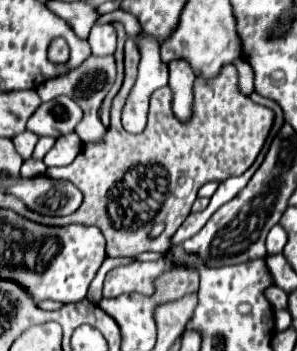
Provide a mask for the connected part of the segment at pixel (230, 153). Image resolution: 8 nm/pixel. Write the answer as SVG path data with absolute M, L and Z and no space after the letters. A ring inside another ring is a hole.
M126 40L124 82L112 100L108 130L100 142L84 144L74 162L62 168L66 170L66 174L72 174L72 184L76 184L82 190L84 194L82 206L74 214L62 218L28 212L30 220L48 226L66 226L66 224L98 226L106 238L107 256L112 258L170 250L172 236L190 214L190 206L196 200L198 188L210 180L222 182L230 176L244 174L256 160L258 152L262 150L274 120L272 110L254 104L250 98L240 94L236 68L232 64L226 64L226 68L222 68L222 72L218 72L214 80L196 78L194 106L188 122L178 120L176 114L172 112L172 90L166 86L158 88L150 98L146 130L142 134L128 134L120 124L120 114L128 90L134 86L138 62L140 52L136 42ZM138 164L154 168L150 172L154 172L156 176L138 174L136 172ZM158 164L162 168L156 168ZM116 184L118 188L114 188ZM156 222L166 222L166 230L156 240L150 240L148 232Z

